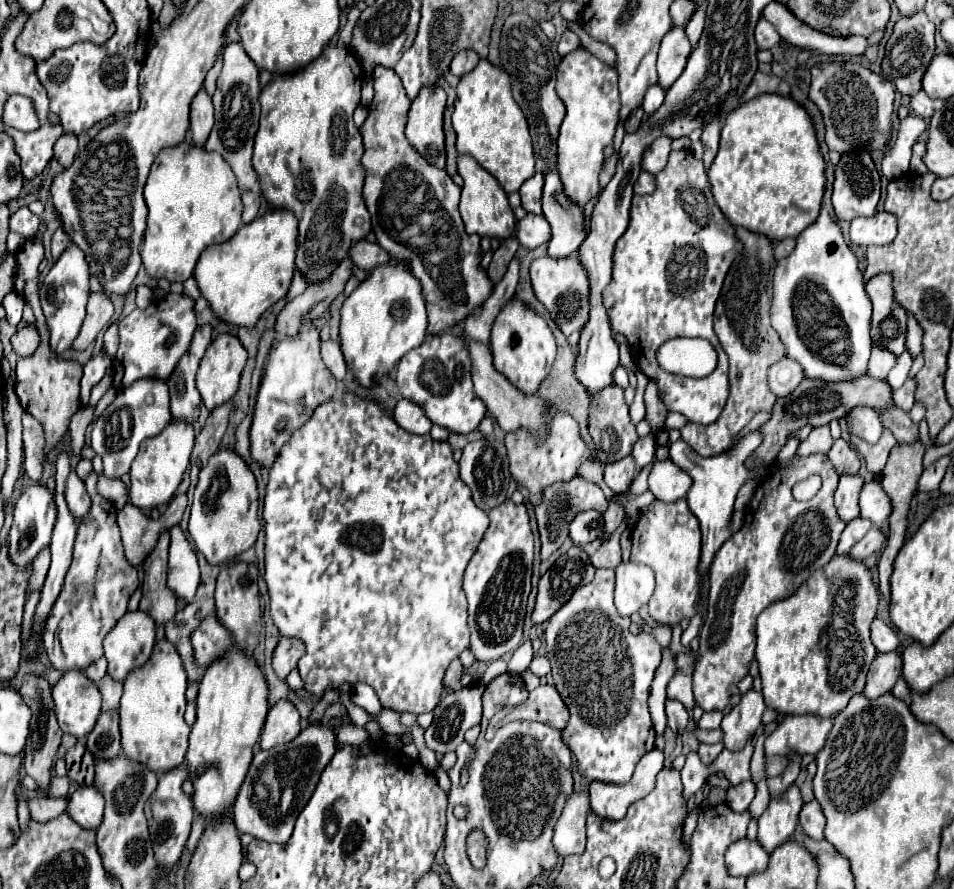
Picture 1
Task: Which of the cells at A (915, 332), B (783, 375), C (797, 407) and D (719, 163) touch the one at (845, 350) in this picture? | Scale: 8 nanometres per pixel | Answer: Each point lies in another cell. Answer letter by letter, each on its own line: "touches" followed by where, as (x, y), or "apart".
A: apart
B: touches (797, 363)
C: touches (835, 381)
D: touches (810, 224)

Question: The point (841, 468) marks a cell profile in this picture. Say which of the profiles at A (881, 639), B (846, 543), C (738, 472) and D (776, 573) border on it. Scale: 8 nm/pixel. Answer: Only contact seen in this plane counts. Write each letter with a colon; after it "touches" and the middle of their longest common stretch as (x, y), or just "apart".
A: apart
B: apart
C: apart
D: touches (832, 465)

